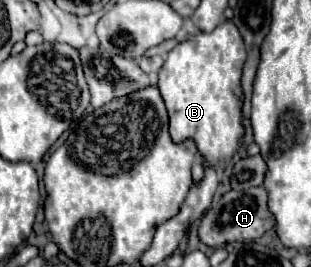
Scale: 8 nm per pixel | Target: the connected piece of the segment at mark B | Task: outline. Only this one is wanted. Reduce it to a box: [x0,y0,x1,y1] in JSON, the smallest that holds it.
[158,20,244,168]

